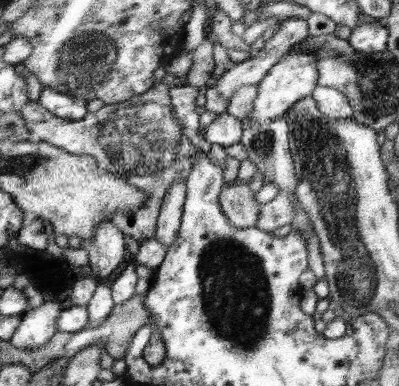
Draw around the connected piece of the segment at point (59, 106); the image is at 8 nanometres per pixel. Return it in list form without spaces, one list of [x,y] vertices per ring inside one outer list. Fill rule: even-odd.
[[[45,85],[38,100],[39,104],[46,106],[51,113],[55,114],[55,117],[69,119],[69,121],[79,121],[88,112],[87,101],[59,93]]]

